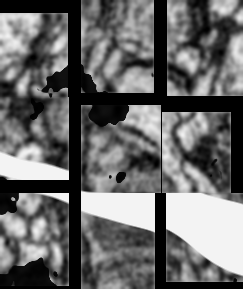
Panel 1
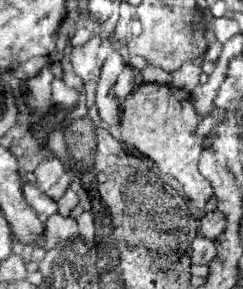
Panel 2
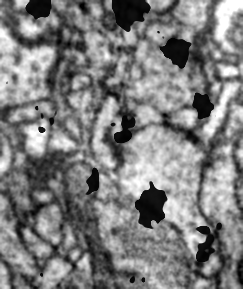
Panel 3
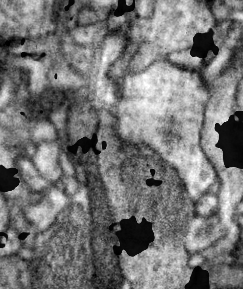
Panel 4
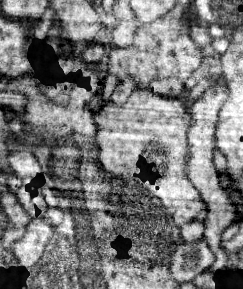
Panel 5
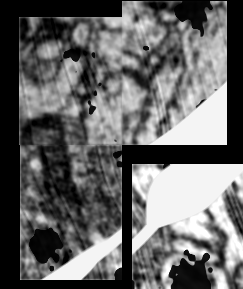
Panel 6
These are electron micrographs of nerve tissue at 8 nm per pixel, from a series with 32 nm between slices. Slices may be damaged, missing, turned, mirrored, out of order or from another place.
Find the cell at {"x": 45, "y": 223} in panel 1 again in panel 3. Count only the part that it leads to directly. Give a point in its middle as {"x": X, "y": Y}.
{"x": 70, "y": 241}

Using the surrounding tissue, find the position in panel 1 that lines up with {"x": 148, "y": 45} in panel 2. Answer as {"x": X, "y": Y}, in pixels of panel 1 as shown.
{"x": 132, "y": 31}

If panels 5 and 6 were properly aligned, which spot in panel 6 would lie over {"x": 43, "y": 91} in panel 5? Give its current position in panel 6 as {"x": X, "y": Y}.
{"x": 34, "y": 69}

